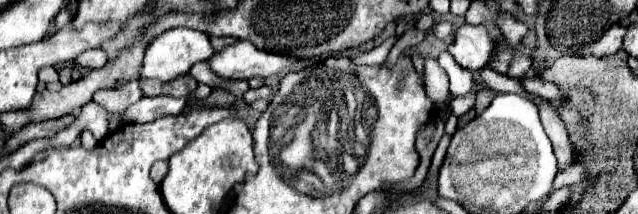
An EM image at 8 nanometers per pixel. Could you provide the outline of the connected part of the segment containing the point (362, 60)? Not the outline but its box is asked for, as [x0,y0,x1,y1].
[351,38,397,66]

